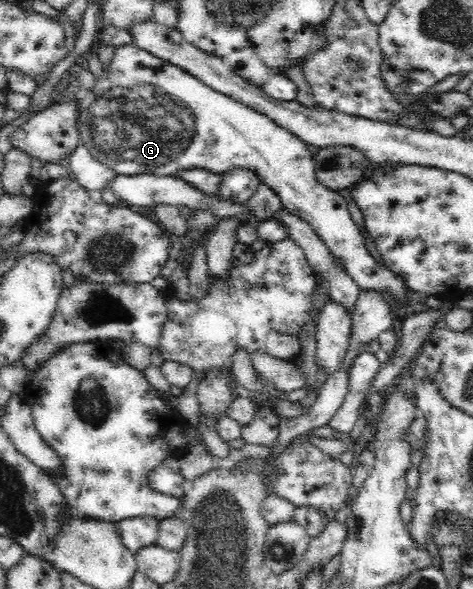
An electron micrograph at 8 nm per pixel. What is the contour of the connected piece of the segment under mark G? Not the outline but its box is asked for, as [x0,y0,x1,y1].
[78,43,409,302]

